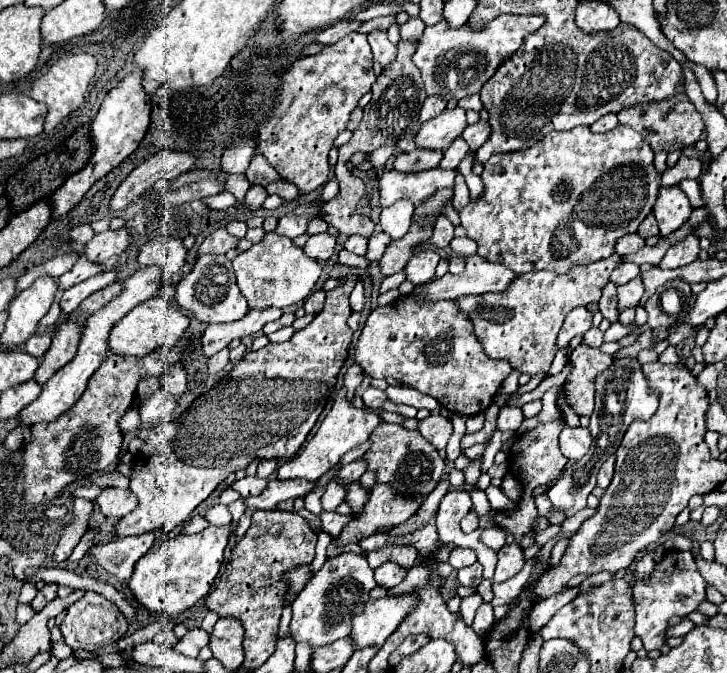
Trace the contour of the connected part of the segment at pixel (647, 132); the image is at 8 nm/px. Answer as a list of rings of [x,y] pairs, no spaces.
[[[685,95],[665,99],[663,103],[647,103],[643,107],[633,107],[633,109],[629,107],[627,111],[621,111],[617,117],[621,125],[629,125],[637,133],[641,133],[647,139],[647,143],[651,145],[651,151],[655,155],[661,151],[671,153],[671,151],[685,149],[693,145],[695,141],[699,141],[701,131],[703,131],[703,119]]]

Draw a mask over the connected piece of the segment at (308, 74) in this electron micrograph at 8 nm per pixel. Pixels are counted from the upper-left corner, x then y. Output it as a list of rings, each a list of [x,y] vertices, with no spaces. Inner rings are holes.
[[[351,33],[321,53],[295,61],[281,79],[273,113],[259,125],[257,151],[265,155],[283,179],[295,183],[301,193],[311,193],[325,185],[333,141],[347,129],[351,111],[363,93],[371,91],[375,79],[373,54],[365,33]]]

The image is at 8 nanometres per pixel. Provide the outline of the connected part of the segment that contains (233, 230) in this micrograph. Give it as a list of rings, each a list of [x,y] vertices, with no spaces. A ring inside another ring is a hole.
[[[235,219],[235,221],[229,221],[227,223],[227,227],[225,227],[231,235],[235,235],[235,237],[245,237],[245,233],[247,233],[247,223],[243,221],[243,219]]]

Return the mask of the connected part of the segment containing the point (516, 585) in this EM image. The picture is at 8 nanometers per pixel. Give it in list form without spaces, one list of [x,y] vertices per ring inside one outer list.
[[[525,561],[523,569],[515,577],[511,577],[511,579],[507,579],[503,583],[493,583],[495,597],[493,597],[491,605],[507,605],[507,603],[511,603],[511,599],[521,593],[523,585],[525,585],[525,579],[529,579],[533,567],[535,567],[533,561]]]

